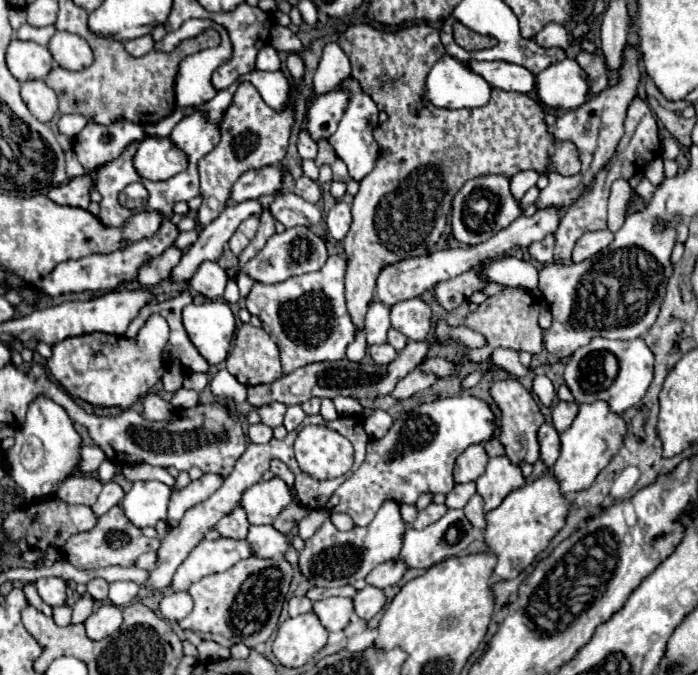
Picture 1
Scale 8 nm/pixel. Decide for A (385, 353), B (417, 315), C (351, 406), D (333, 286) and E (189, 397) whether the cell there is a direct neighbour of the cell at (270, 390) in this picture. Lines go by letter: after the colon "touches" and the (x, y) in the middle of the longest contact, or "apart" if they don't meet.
A: touches (385, 364)
B: touches (416, 340)
C: touches (346, 396)
D: touches (313, 362)
E: apart

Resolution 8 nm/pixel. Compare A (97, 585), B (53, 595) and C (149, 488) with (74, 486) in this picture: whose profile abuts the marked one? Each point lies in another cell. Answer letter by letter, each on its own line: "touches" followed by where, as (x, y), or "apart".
A: apart
B: apart
C: apart

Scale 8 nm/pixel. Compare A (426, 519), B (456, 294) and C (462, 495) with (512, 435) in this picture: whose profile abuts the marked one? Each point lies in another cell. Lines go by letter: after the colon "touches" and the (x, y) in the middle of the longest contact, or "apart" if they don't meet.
A: apart
B: apart
C: apart

